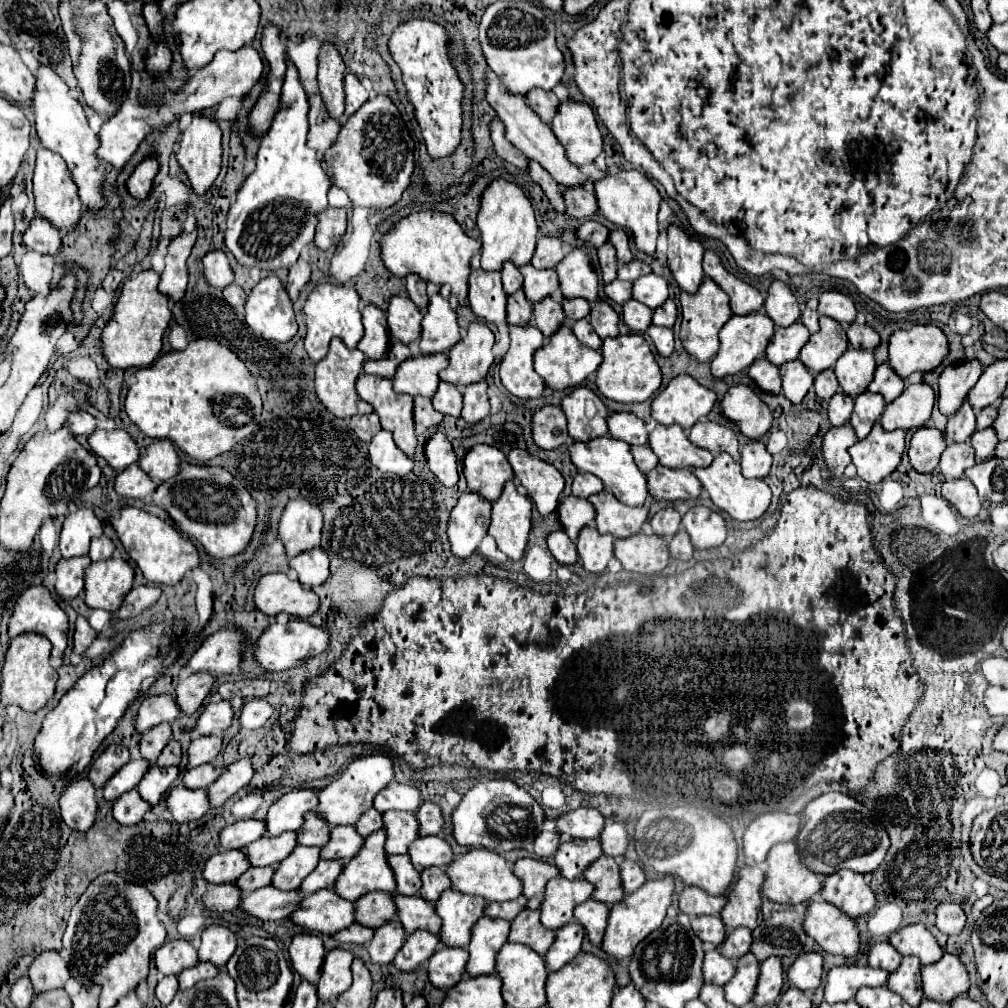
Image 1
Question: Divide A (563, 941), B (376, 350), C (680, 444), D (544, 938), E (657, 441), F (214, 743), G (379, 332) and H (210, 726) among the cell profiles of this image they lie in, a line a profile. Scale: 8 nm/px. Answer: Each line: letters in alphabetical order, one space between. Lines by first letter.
A
B G
C E
D
F
H

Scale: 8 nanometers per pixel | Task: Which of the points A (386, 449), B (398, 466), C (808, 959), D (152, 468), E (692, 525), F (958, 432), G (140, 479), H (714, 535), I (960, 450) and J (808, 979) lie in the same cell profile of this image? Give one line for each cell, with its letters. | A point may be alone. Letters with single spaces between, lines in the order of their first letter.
A B
C J
D
E H
F
G
I

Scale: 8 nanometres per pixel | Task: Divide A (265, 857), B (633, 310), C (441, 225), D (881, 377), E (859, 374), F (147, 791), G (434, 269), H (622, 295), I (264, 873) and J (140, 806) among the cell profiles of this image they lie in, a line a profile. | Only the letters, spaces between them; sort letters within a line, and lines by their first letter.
A
B
C G
D
E
F
H
I
J

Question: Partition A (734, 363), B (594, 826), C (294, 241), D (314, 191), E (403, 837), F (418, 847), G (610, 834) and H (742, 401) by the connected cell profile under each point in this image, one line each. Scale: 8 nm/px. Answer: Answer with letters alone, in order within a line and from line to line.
A
B
C D
E
F
G
H

